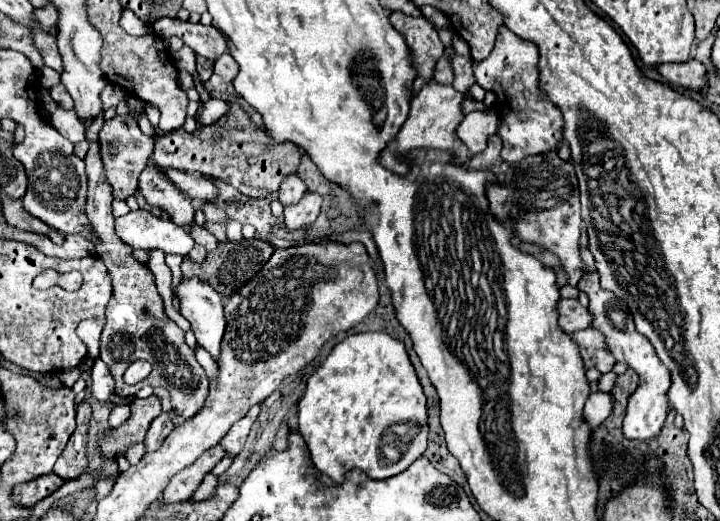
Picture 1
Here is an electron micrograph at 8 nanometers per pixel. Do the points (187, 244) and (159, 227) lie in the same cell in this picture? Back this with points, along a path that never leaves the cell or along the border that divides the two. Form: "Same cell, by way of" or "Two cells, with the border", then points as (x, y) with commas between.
Same cell, by way of (182, 241)

